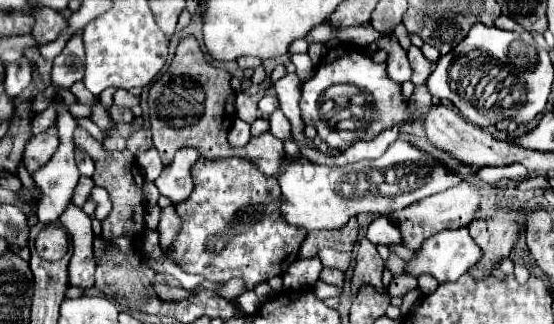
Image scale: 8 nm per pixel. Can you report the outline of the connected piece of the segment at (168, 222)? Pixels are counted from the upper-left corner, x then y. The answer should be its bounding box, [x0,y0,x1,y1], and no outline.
[158,207,180,251]

